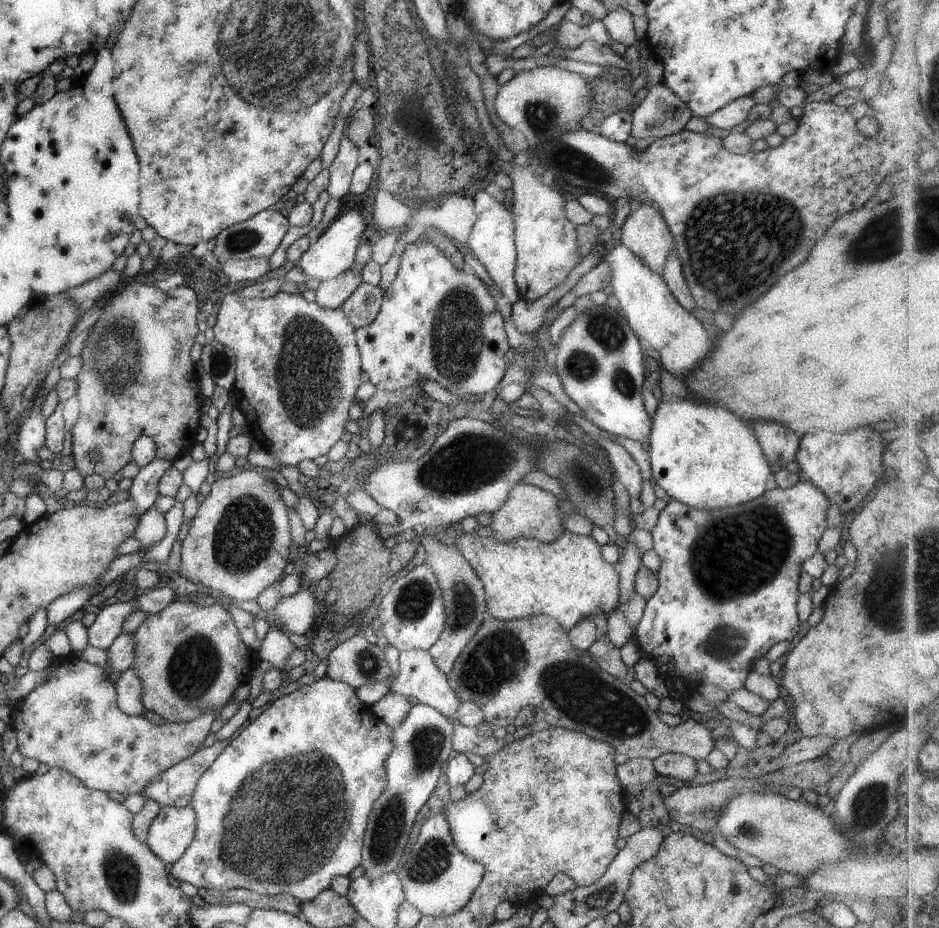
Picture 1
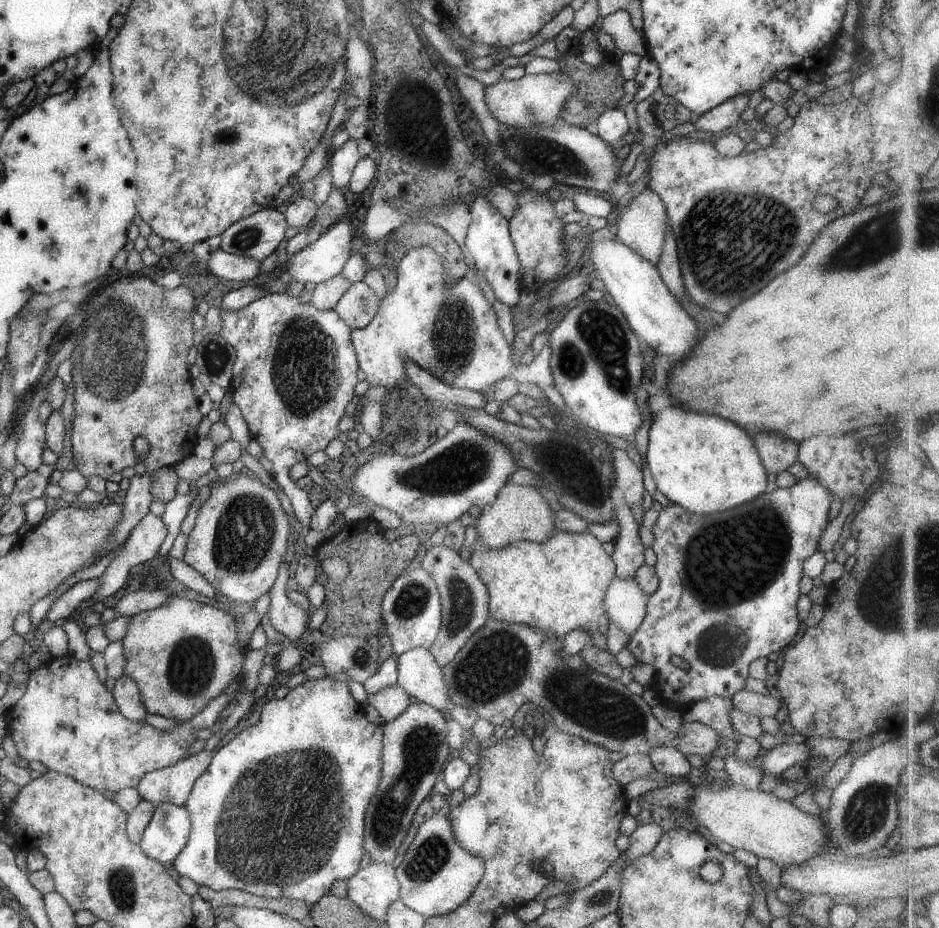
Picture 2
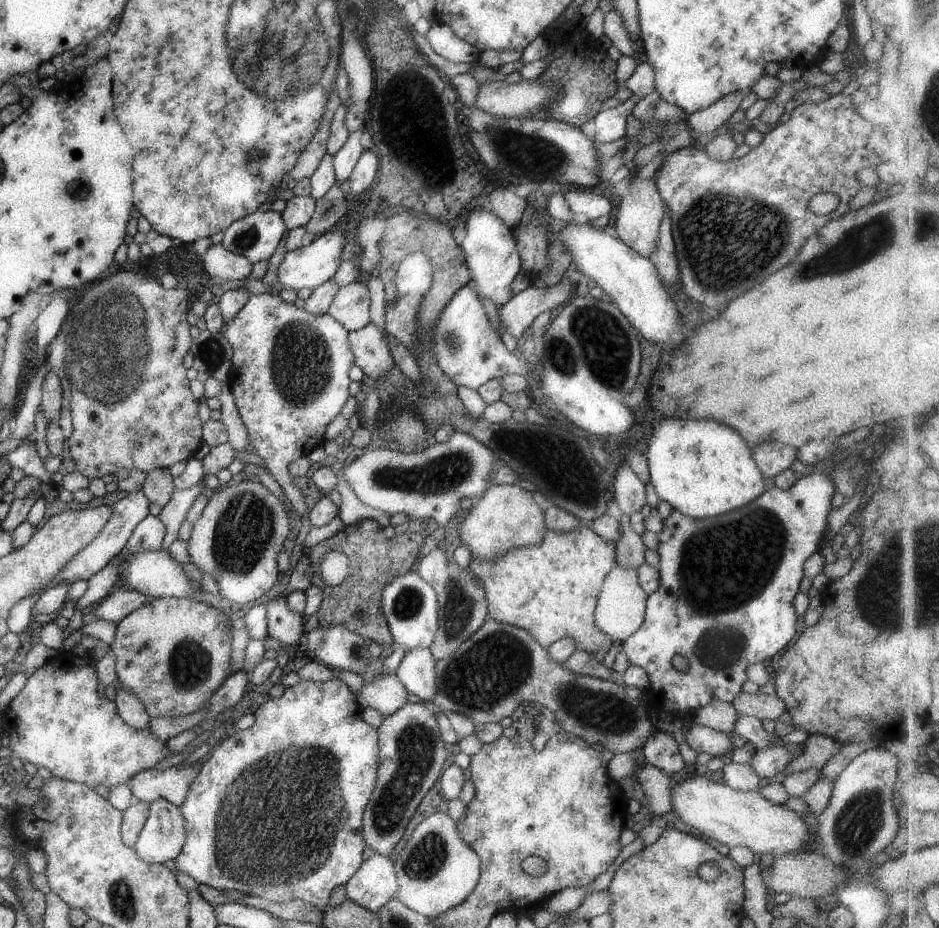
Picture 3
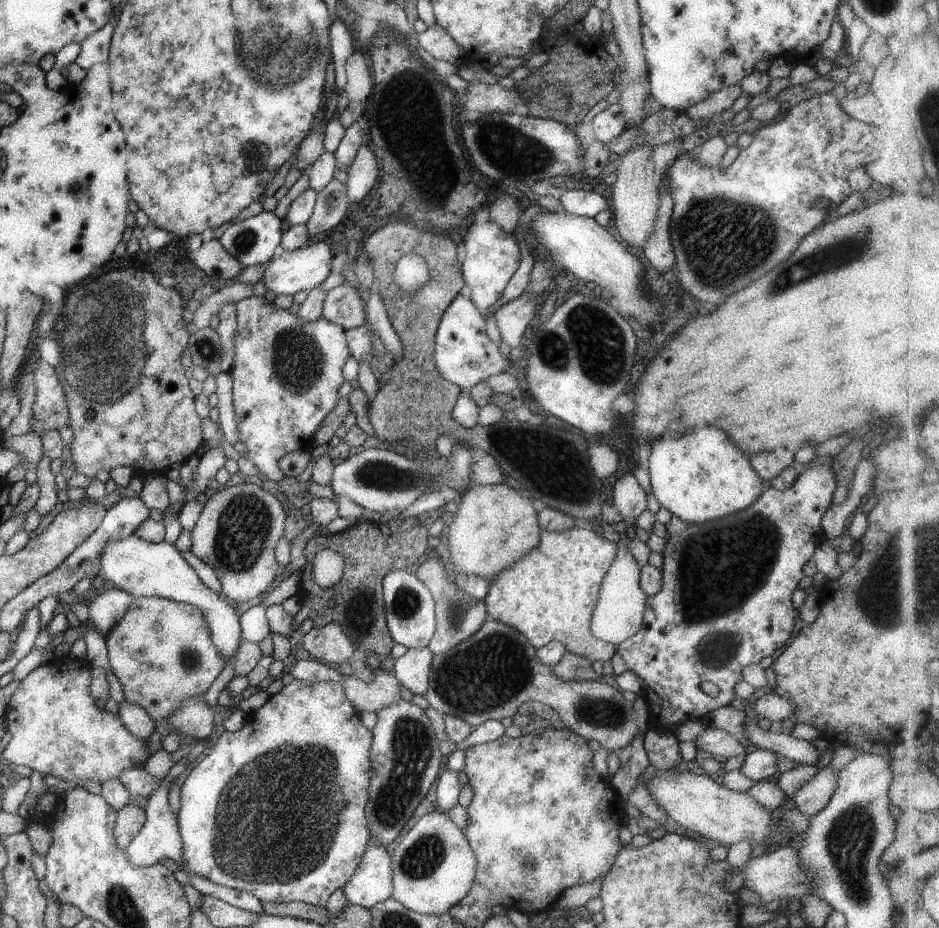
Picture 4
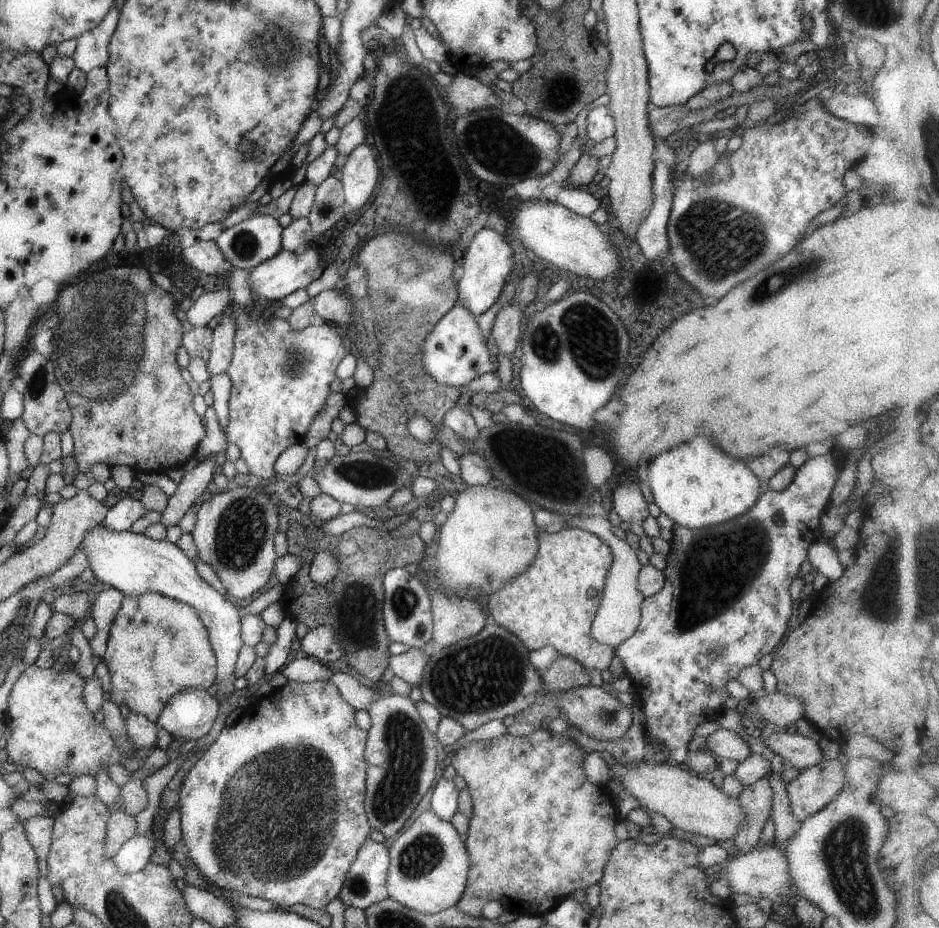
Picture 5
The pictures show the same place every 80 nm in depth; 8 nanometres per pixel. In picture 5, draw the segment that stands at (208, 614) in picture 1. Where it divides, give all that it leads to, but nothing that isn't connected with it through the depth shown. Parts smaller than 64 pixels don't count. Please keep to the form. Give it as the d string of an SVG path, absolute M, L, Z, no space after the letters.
M143 593L136 597L124 595L117 612L111 616L102 658L110 674L111 692L107 698L116 705L124 704L131 713L146 716L154 723L170 696L186 688L205 691L214 682L216 673L207 629L194 608L157 593Z

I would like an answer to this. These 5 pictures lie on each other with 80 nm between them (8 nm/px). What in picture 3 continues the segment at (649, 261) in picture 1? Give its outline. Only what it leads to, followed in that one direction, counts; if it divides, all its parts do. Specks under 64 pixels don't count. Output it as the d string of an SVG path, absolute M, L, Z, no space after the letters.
M632 177L630 178L627 190L627 194L620 198L616 212L616 236L638 255L648 258L656 247L659 236L658 228L664 215L665 206L653 180L641 181L637 177Z

